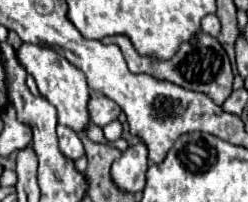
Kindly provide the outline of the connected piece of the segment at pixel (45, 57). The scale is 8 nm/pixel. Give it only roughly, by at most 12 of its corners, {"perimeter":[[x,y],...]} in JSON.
{"perimeter":[[23,42],[19,64],[59,124],[89,124],[85,74],[53,48]]}

